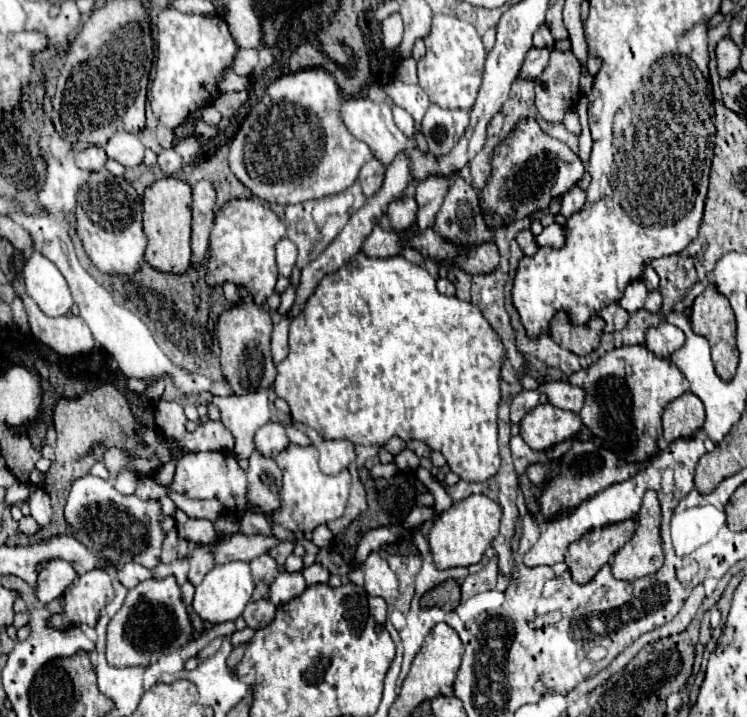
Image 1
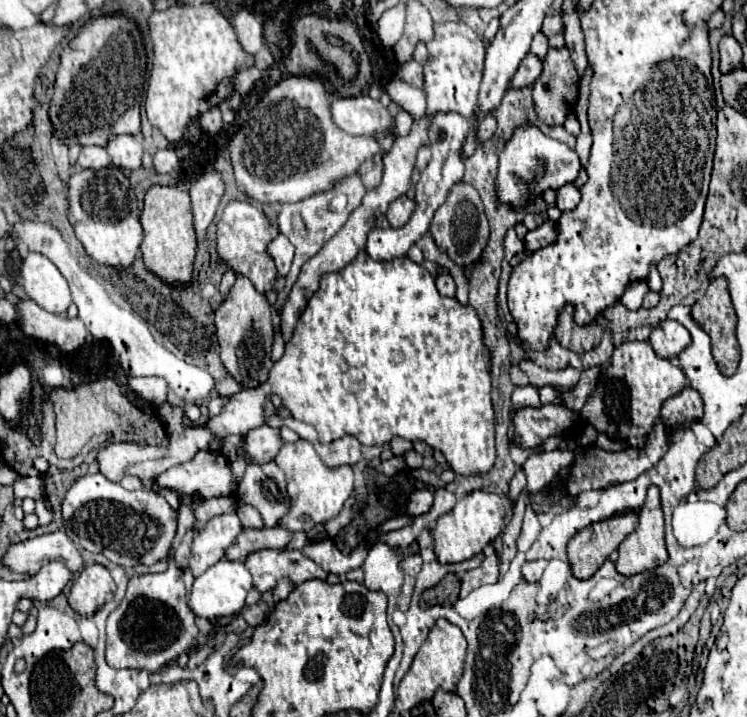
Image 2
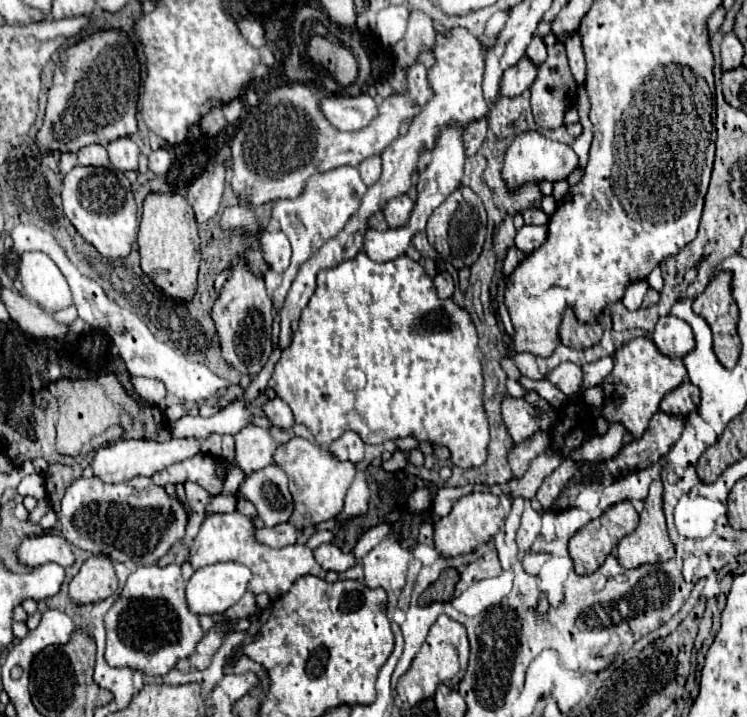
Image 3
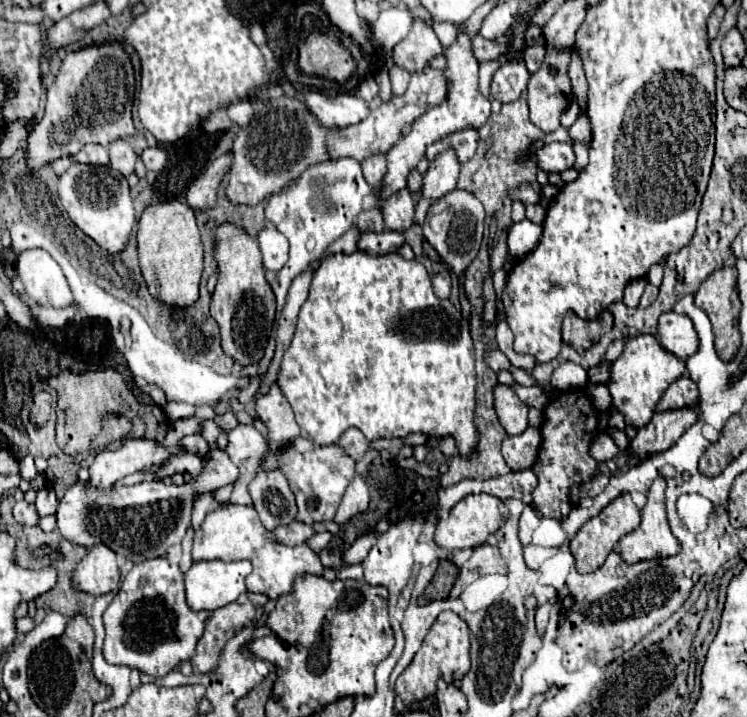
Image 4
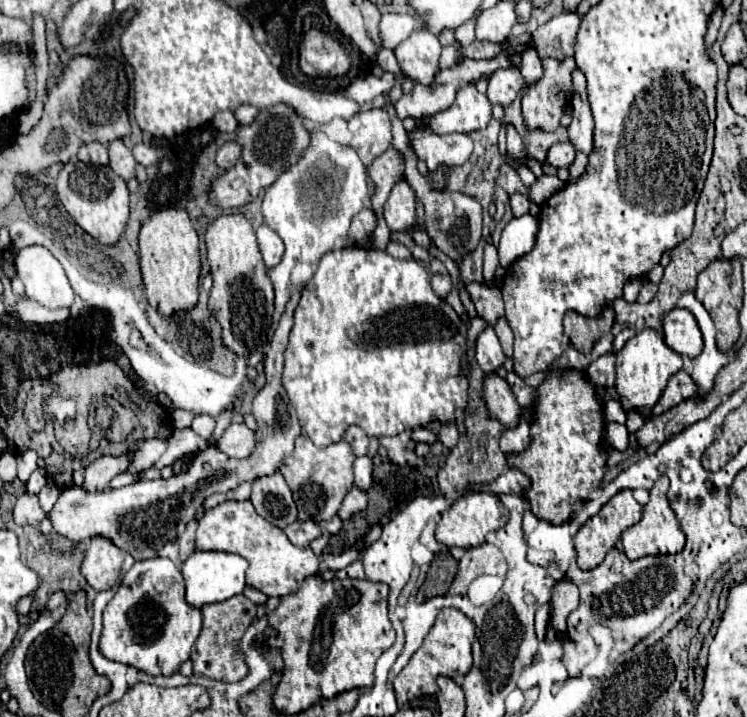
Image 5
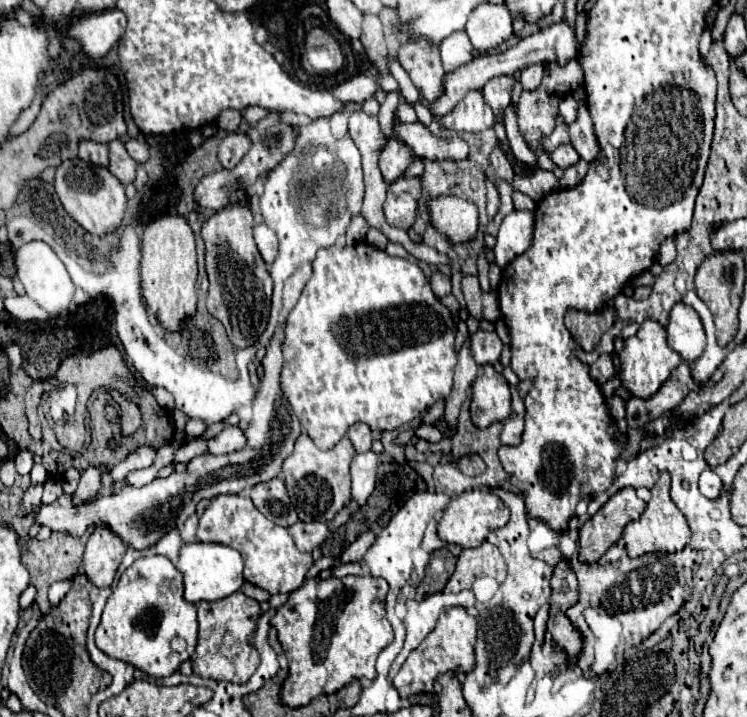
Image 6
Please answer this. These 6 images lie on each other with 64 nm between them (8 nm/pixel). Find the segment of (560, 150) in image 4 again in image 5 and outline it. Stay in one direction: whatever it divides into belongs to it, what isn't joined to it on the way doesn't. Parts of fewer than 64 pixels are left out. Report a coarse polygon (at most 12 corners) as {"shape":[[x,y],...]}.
{"shape":[[570,142],[554,144],[546,162],[554,168],[568,168],[576,156]]}

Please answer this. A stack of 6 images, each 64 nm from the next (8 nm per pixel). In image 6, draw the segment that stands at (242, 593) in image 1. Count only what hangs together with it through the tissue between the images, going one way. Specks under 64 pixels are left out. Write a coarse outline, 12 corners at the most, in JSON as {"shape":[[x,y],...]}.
{"shape":[[182,542],[184,600],[240,590],[244,560],[216,542]]}

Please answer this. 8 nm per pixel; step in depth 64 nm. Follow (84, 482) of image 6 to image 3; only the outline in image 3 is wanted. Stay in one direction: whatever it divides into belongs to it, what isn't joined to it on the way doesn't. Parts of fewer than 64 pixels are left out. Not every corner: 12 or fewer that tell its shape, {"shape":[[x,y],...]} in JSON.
{"shape":[[120,440],[96,452],[104,484],[152,478],[200,452],[200,440]]}

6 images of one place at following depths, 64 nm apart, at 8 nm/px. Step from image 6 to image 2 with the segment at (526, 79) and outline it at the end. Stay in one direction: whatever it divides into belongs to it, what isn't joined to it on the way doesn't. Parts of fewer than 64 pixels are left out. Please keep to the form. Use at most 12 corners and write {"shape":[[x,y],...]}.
{"shape":[[542,32],[534,36],[530,52],[546,58],[548,38]]}

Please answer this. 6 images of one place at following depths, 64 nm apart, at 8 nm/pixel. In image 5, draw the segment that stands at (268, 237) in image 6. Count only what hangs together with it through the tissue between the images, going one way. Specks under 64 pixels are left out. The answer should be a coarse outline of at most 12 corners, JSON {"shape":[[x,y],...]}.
{"shape":[[266,224],[256,230],[264,264],[274,268],[284,244]]}

